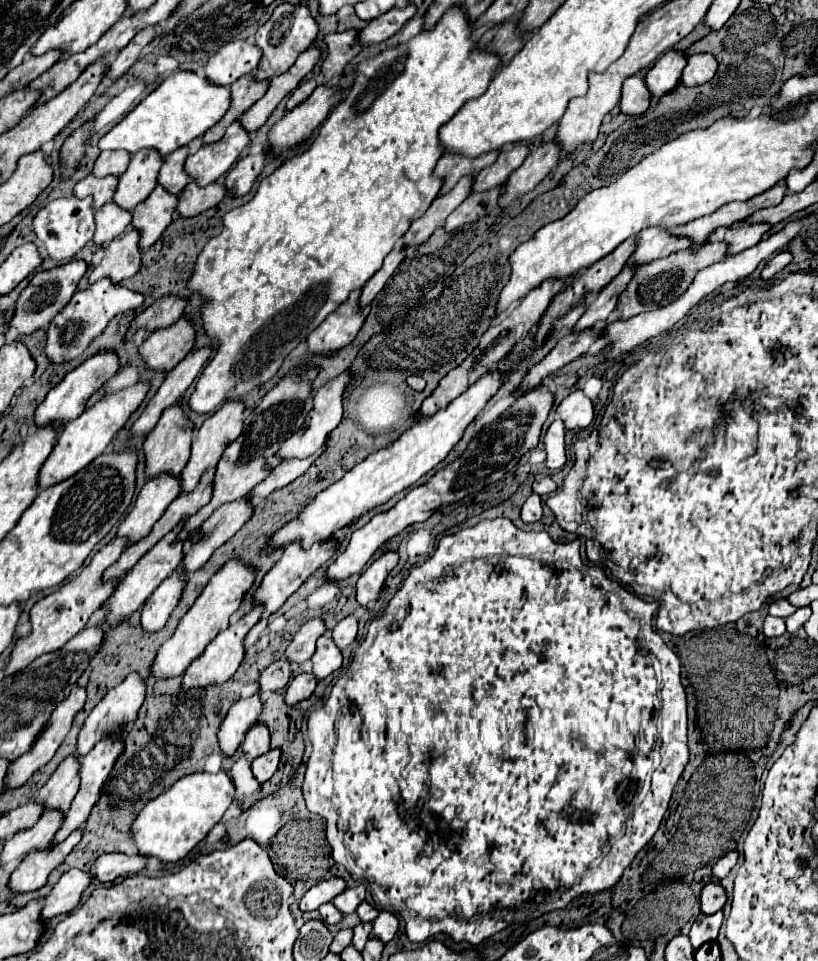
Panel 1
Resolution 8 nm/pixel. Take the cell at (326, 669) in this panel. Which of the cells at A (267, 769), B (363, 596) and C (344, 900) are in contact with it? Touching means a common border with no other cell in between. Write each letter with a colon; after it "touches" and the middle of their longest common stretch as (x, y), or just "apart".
A: apart
B: apart
C: apart

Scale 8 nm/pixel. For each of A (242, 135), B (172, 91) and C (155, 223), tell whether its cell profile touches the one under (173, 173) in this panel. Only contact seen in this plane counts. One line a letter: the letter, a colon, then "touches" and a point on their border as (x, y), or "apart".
A: touches (187, 170)
B: touches (176, 149)
C: touches (167, 189)

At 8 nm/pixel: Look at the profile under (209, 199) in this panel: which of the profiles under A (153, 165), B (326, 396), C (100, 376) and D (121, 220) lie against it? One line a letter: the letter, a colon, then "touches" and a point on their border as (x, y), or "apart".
A: apart
B: apart
C: apart
D: apart

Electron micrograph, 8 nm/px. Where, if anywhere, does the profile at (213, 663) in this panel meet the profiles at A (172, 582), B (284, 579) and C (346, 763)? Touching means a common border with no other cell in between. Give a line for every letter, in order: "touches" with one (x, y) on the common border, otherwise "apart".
A: apart
B: touches (261, 608)
C: apart

